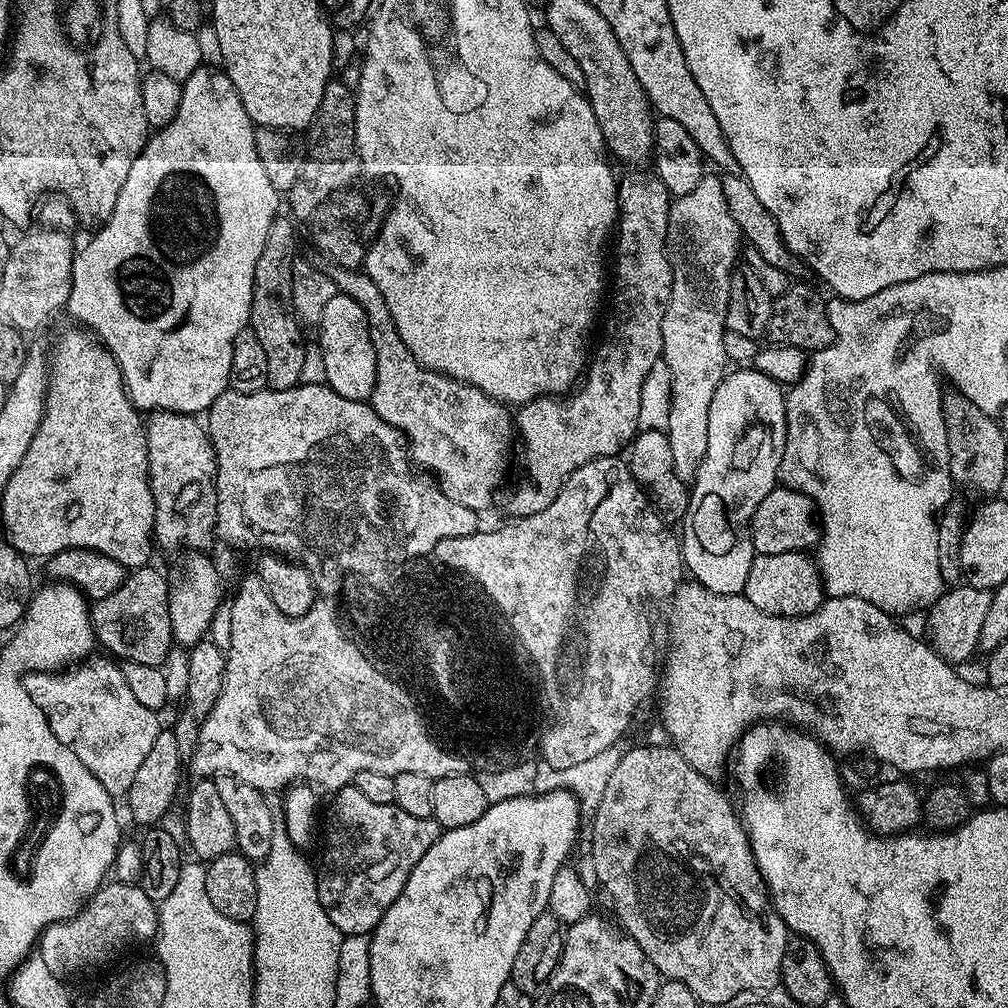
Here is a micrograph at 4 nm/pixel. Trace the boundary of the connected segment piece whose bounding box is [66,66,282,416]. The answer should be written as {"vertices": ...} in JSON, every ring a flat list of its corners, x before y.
{"vertices":[[202,66,194,70,190,78,182,81,180,101,174,118,165,128,157,128,149,135,138,158,134,158,134,166,130,166,130,175,126,177,126,182,122,182,122,194,118,194,114,214,110,214,108,221,91,233,92,241,84,249,80,248,73,258,73,282,70,286,66,312,74,319,81,320,84,323,81,325,116,359,129,400,144,414,204,414,229,387,234,338,238,338,240,331,250,324,254,299,254,266,258,266,262,246,266,246,266,233,270,230,270,222,276,220,282,208,281,193,271,184,270,177,266,175,266,170,258,158,258,150,254,146,256,128,250,114,246,114,246,106,242,106,242,98,238,98,238,90,234,90,234,82,230,82,227,72,216,68]]}

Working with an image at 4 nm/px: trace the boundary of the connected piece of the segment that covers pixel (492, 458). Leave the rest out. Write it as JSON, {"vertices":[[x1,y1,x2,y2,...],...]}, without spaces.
{"vertices":[[328,264,326,271,336,284,337,293,348,295,365,311,370,342,373,343,377,358,376,381,370,397,372,409,378,414,378,418,382,418,382,422,404,433,411,459,417,465,420,463,426,471,433,472,428,474,434,477,435,483,446,494,446,498,478,514,483,513,483,508,491,506,492,499,508,472,508,447,511,446,512,440,514,444,514,420,509,409,474,386,423,368,414,358,414,354,406,350,406,342,402,342,402,338,396,333,390,310,386,306,386,298,382,298,382,290,374,286,367,272,355,268,339,268,336,264]]}

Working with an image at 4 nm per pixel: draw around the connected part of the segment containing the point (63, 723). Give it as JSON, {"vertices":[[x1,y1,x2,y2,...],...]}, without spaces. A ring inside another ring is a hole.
{"vertices":[[89,658,58,672,30,672,22,683,34,706,44,715,54,738,78,754,78,762,102,782,113,798,124,798,146,753,154,747,154,738,158,738,162,724,153,709,142,706,134,698,117,663,96,659]]}

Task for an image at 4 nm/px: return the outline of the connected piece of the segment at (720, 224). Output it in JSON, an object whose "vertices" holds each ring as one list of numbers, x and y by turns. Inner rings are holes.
{"vertices":[[706,174,690,194,672,200,666,246,672,267,672,289,662,318,662,362,668,368,672,391,666,435,674,457,674,474,679,480,691,482,696,478,702,458,706,458,710,401,714,390,724,381,729,363,726,350,722,350,724,319,730,298,730,278,742,252,740,228,731,217,716,176]]}

